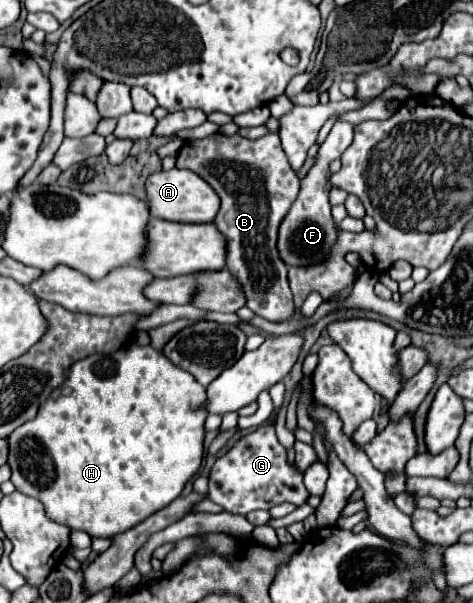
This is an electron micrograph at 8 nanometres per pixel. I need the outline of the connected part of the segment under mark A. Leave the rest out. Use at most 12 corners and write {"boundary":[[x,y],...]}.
{"boundary":[[192,170],[146,178],[150,214],[212,222],[218,194]]}

